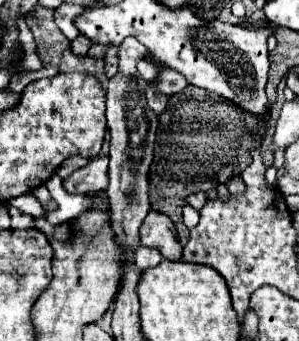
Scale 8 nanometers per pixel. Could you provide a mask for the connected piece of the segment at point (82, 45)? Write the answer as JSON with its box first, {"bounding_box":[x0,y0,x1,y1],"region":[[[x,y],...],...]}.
{"bounding_box":[70,34,94,56],"region":[[[80,34],[76,40],[72,40],[70,50],[74,54],[78,54],[78,56],[86,56],[88,50],[90,50],[90,46],[94,46],[94,42],[90,42],[90,38],[82,38],[82,34]]]}

